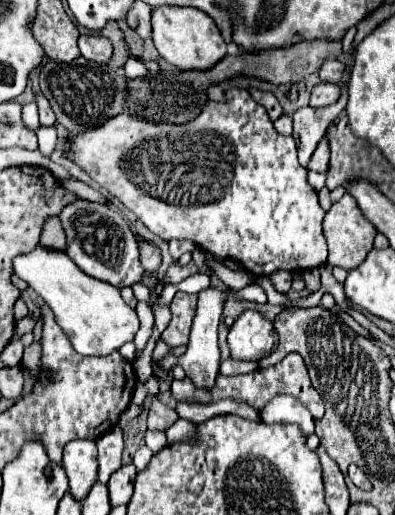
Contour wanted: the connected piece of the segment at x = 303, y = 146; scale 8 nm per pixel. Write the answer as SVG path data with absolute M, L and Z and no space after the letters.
M343 91L339 101L329 107L301 107L293 115L293 139L297 144L298 161L303 167L307 167L319 139L325 135L331 121L345 109L347 105L347 93Z

